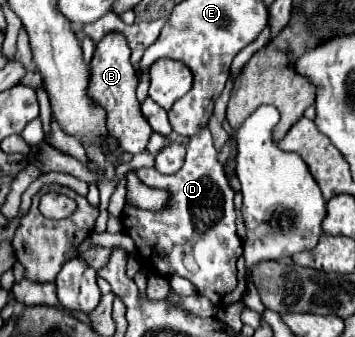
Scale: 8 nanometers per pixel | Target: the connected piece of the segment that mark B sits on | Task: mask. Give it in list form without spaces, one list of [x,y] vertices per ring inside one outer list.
[[[106,33],[104,39],[96,43],[94,57],[90,61],[90,87],[94,99],[106,109],[108,115],[108,131],[112,137],[120,139],[120,151],[140,153],[144,151],[152,129],[140,111],[140,103],[136,99],[138,75],[130,63],[130,47],[122,33]]]

